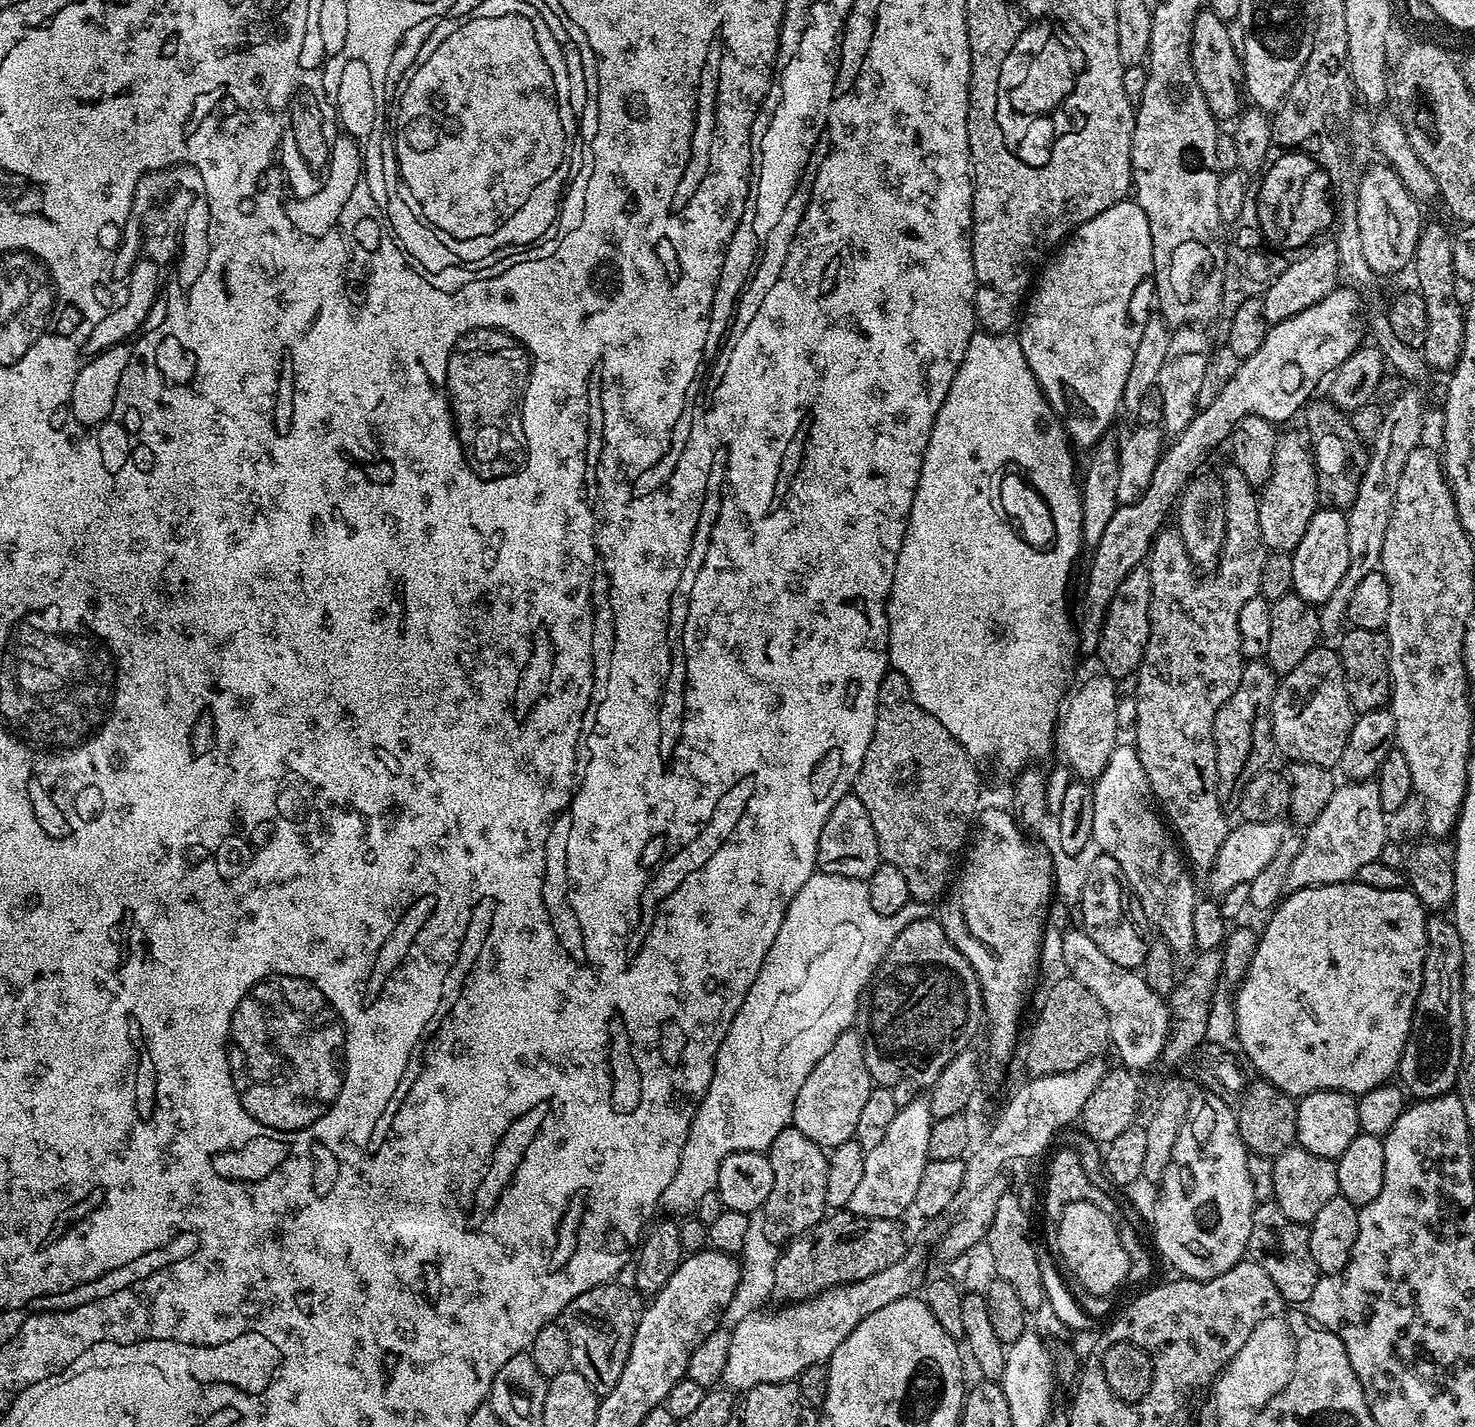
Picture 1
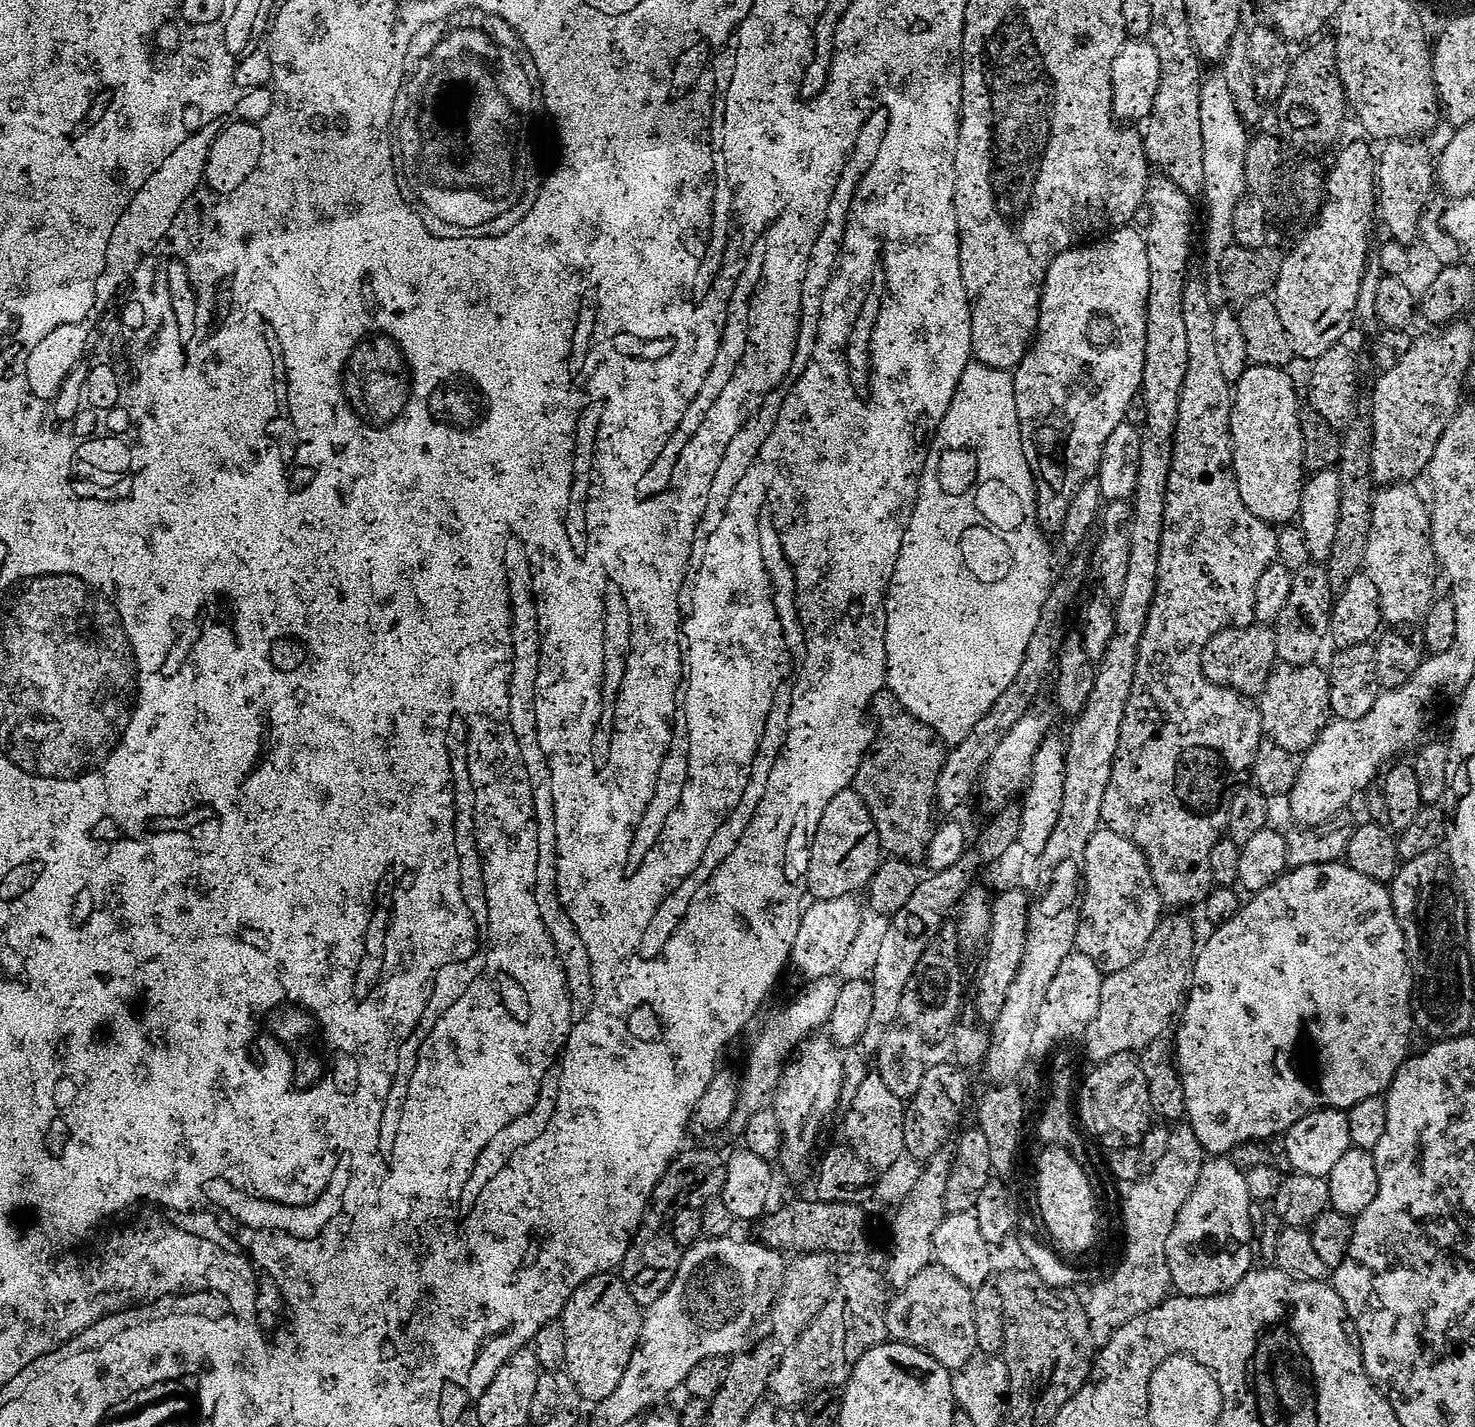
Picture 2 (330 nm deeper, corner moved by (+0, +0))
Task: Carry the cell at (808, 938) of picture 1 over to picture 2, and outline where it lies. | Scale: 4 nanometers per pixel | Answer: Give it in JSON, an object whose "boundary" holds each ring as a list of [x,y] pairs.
{"boundary":[[[832,978],[813,980],[789,1004],[781,1006],[777,1012],[772,1012],[764,1020],[764,1025],[756,1032],[752,1045],[748,1048],[748,1057],[744,1060],[744,1076],[739,1077],[740,1098],[732,1111],[731,1127],[743,1130],[752,1112],[765,1107],[770,1097],[775,1093],[776,1081],[786,1061],[793,1055],[798,1041],[809,1031],[811,1024],[827,1025],[830,1010],[834,1010],[834,998],[838,998],[840,984]]]}

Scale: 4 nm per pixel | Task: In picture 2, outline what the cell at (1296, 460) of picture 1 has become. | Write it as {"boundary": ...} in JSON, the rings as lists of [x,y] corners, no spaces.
{"boundary":[[[1249,363],[1248,369],[1234,381],[1230,414],[1232,469],[1238,482],[1238,494],[1242,494],[1242,502],[1246,502],[1250,514],[1273,526],[1283,526],[1297,519],[1306,479],[1296,388],[1286,373],[1284,368]]]}

